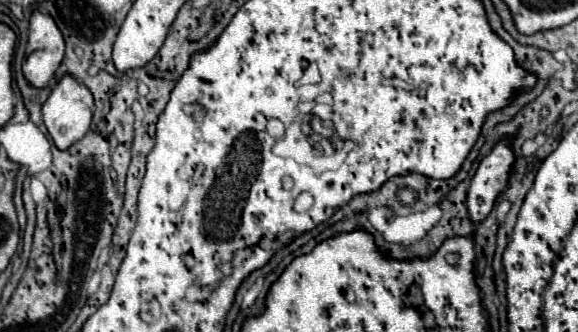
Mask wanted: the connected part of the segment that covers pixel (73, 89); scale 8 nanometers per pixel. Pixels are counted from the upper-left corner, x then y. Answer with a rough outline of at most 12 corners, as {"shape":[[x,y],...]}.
{"shape":[[64,75],[42,105],[58,149],[86,135],[94,97]]}

